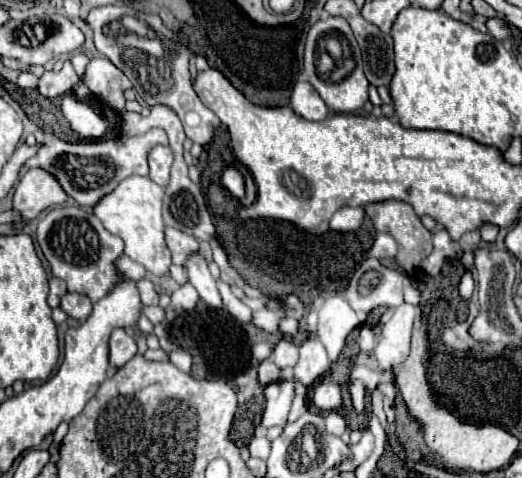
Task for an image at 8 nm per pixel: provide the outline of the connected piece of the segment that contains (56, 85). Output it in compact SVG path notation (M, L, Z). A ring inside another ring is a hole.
M68 60L64 62L64 68L62 68L58 74L54 74L54 76L56 76L56 78L50 82L52 86L42 86L42 78L40 78L38 92L40 92L42 96L46 96L46 98L58 98L58 96L66 94L66 90L72 90L72 86L80 80Z

